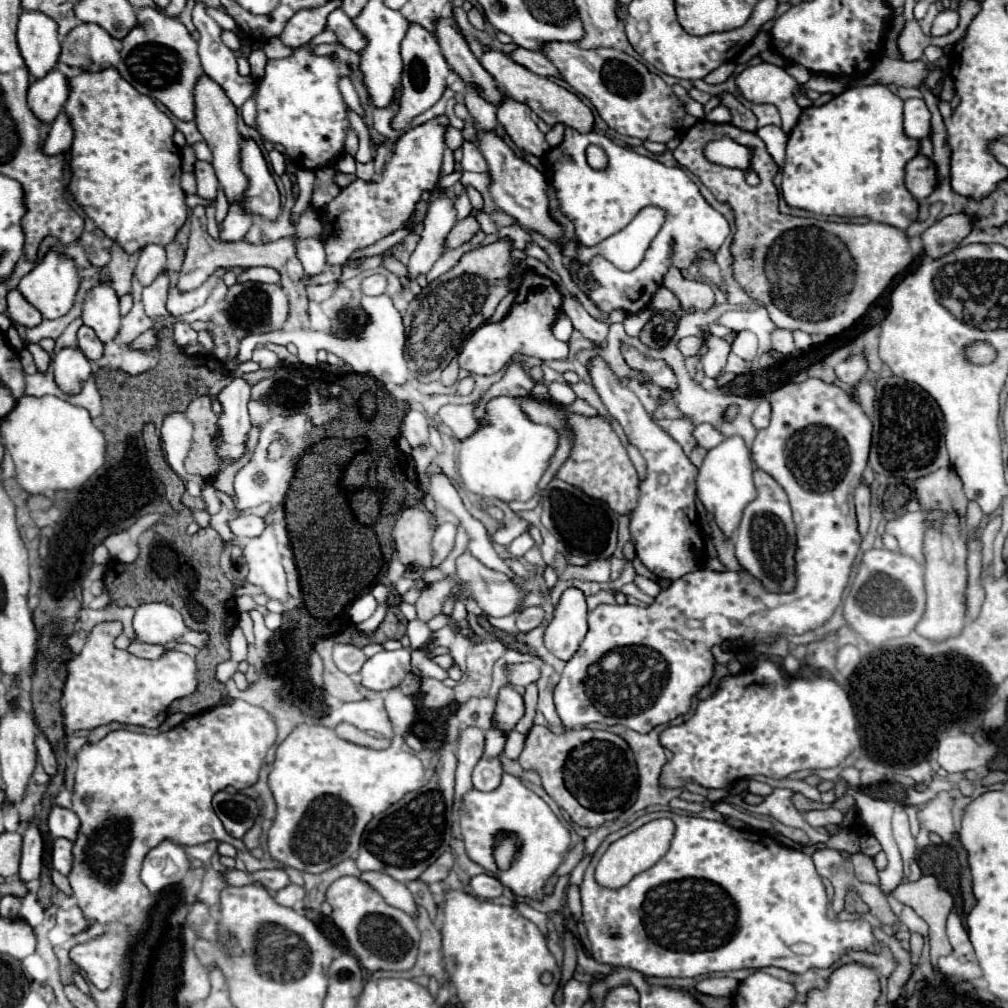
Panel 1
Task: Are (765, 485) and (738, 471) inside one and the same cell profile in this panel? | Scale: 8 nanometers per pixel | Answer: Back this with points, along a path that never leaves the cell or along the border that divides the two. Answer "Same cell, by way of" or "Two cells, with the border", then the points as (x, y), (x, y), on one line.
Two cells, with the border (733, 538), (736, 529), (739, 527), (746, 505), (756, 499), (757, 493), (753, 482), (755, 468)

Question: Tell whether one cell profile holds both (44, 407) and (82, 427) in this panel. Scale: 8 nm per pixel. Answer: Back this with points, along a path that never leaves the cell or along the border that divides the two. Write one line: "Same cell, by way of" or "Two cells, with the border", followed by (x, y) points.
Same cell, by way of (62, 419)

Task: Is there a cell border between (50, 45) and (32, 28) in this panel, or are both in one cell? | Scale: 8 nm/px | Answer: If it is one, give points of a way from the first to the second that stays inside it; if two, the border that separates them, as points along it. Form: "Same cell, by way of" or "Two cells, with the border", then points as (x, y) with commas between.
Same cell, by way of (45, 32)

